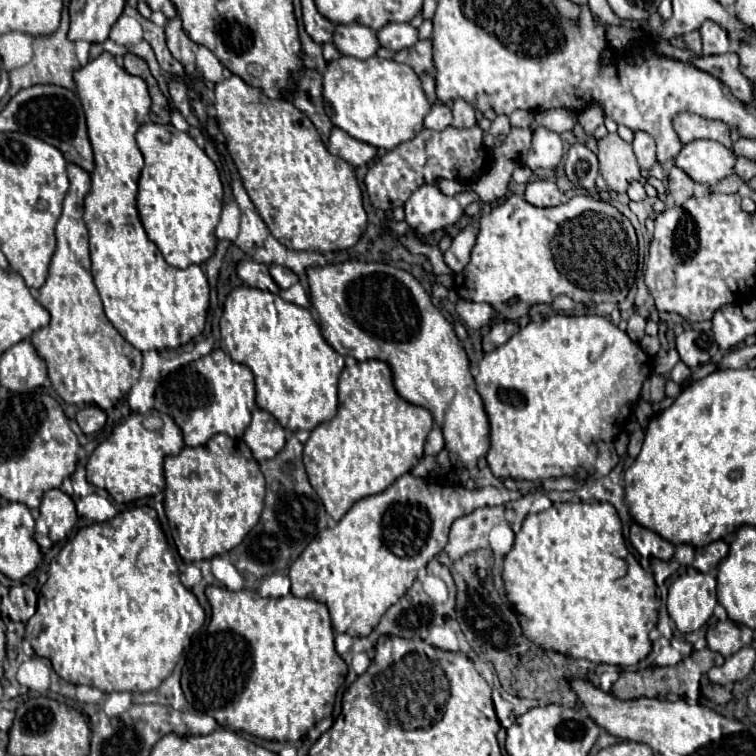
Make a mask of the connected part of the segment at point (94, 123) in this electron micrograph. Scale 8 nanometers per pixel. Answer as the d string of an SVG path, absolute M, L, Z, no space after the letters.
M109 53L91 59L75 71L75 83L95 151L95 169L91 173L91 189L85 197L83 221L91 235L91 273L105 315L121 337L139 351L177 349L197 337L205 327L209 283L199 265L187 269L167 265L139 219L137 183L143 169L143 155L135 143L135 133L149 115L151 97L147 85L143 79L121 69Z

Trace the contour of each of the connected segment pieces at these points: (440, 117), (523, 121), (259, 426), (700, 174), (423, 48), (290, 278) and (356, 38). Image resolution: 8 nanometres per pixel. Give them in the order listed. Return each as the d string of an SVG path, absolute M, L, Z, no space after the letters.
M437 103L431 107L431 113L425 117L425 127L433 129L433 131L443 131L445 127L449 127L453 121L451 109L445 103Z
M513 111L509 115L509 121L513 127L521 127L521 129L527 129L533 121L533 113L531 111Z
M253 409L253 419L243 435L243 441L257 461L273 459L285 445L285 429L271 413L263 409Z
M697 139L683 145L675 157L675 165L683 169L693 181L715 185L727 175L733 175L735 155L721 143Z
M423 39L419 41L417 45L409 47L409 49L403 49L403 51L397 51L395 53L395 59L399 63L407 63L409 67L415 69L417 75L421 73L431 73L435 75L435 69L431 67L431 39Z
M271 265L271 277L275 279L275 283L281 287L281 289L289 289L291 285L295 285L299 281L299 277L287 269L287 267L279 267L279 265Z
M357 23L337 25L333 43L343 55L351 55L357 59L369 59L379 49L377 33L371 27L363 27Z

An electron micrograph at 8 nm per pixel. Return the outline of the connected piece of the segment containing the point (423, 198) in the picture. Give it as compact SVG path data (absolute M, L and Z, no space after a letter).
M423 185L405 203L405 221L417 235L437 235L457 223L465 207L473 202L480 202L473 190L447 197L435 185Z

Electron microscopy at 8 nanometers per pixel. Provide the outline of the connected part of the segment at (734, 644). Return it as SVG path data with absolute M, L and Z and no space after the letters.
M719 621L715 627L707 629L707 647L723 657L733 655L741 647L749 645L753 639L753 631L745 625L733 621Z

